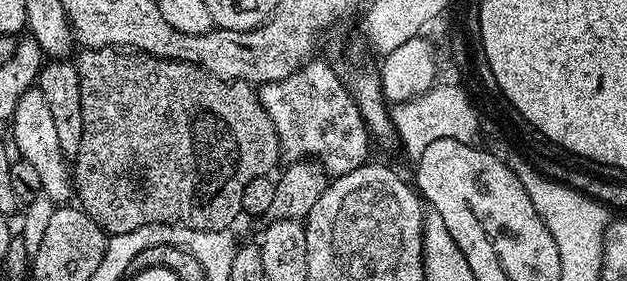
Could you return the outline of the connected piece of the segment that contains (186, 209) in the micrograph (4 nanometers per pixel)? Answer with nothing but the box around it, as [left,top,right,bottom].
[72,48,280,234]

